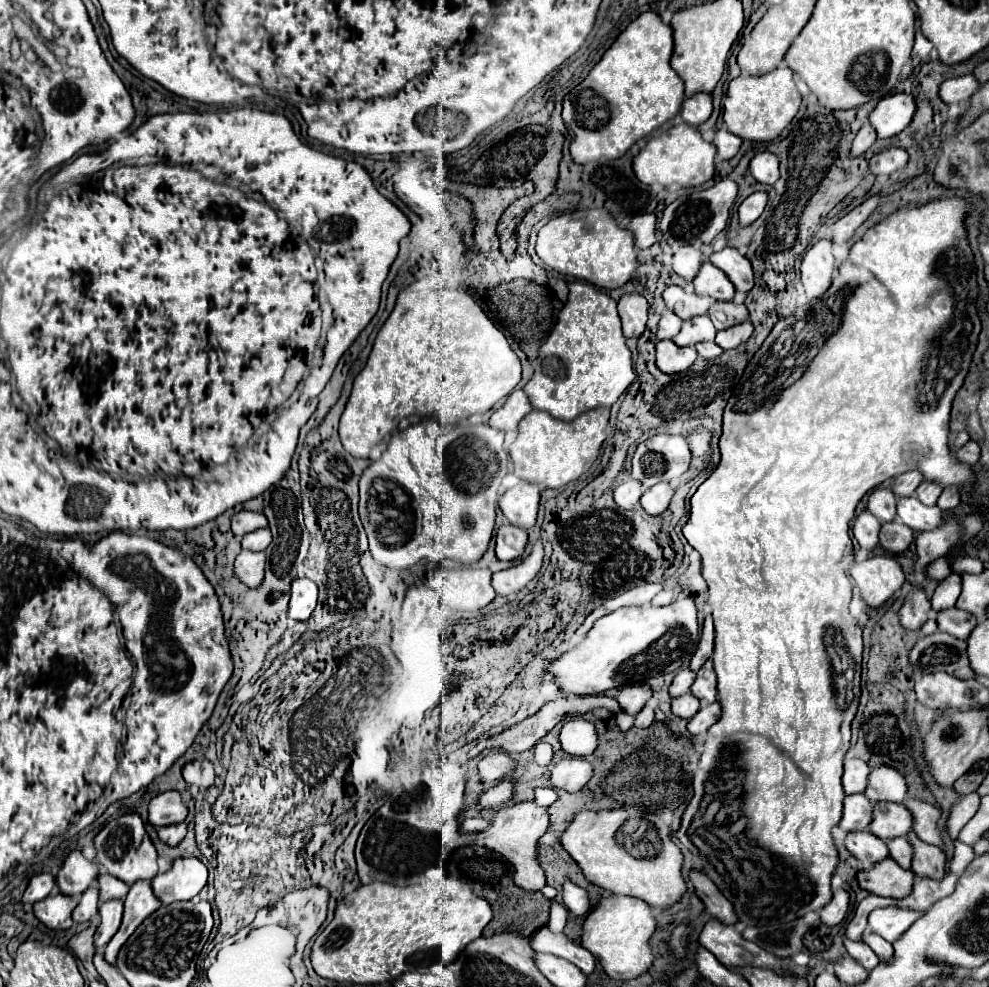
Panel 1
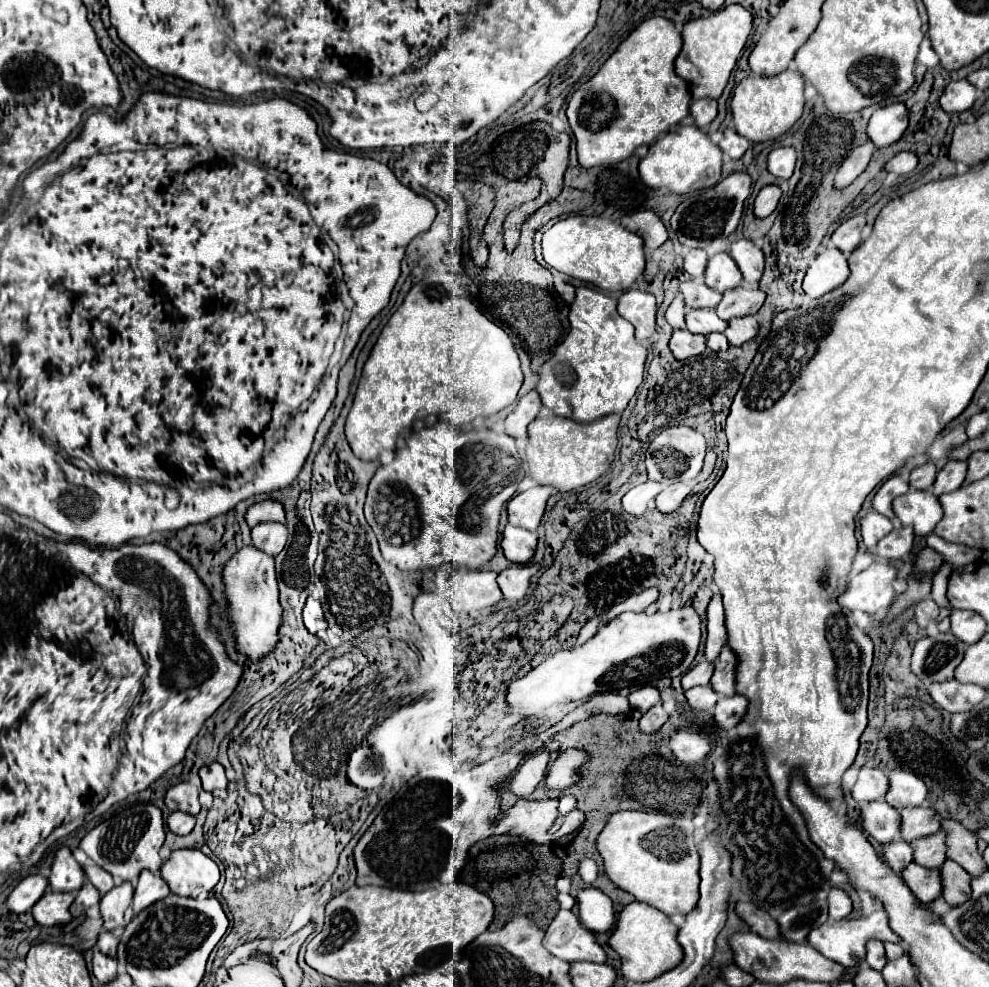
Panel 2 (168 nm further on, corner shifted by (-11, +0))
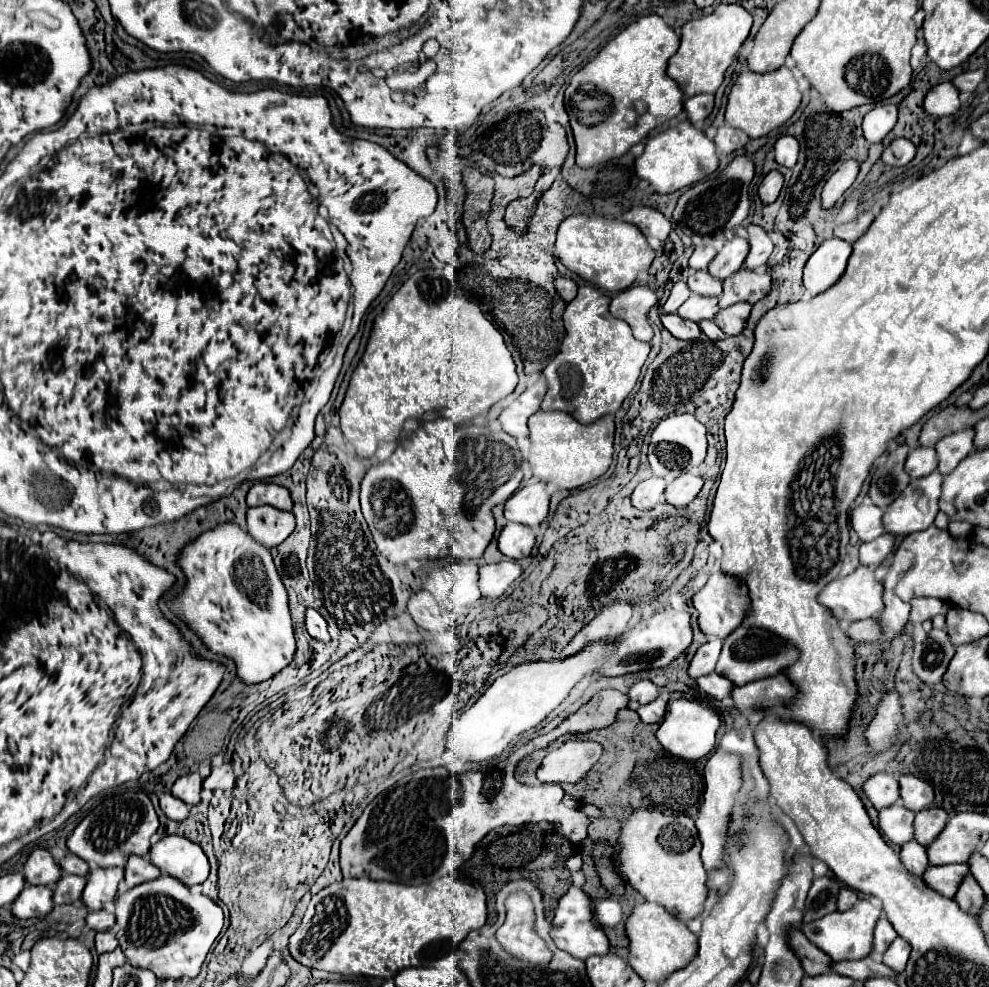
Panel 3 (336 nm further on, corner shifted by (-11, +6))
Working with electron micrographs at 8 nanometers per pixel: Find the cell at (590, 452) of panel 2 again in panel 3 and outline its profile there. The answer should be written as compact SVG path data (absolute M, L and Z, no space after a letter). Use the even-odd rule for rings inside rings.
M539 409L529 417L529 465L533 475L543 483L557 483L559 489L575 489L597 477L601 477L613 459L613 435L615 423L613 415L603 415L601 419L583 425L561 411L543 411Z

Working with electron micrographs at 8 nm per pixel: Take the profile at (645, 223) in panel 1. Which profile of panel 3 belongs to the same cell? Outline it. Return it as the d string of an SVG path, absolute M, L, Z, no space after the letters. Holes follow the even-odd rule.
M643 205L631 207L629 211L625 211L623 221L637 225L645 237L657 237L661 241L665 241L671 231L671 223L665 219L663 213L651 207L643 207Z

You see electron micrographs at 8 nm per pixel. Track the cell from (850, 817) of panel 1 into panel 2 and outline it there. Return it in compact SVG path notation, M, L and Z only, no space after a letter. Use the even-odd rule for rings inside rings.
M873 801L861 809L863 829L879 843L891 843L899 837L901 815L885 801Z

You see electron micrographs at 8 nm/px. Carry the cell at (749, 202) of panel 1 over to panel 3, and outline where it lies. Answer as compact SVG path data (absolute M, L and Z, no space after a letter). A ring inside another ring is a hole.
M779 171L767 173L759 185L759 197L761 197L763 205L771 205L779 197L781 187L783 187L783 175Z

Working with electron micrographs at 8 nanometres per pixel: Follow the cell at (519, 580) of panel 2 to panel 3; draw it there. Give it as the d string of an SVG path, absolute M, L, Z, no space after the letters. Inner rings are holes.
M503 559L501 563L483 565L479 569L479 587L483 597L487 599L499 599L505 595L509 585L519 579L523 573L523 567L513 559Z

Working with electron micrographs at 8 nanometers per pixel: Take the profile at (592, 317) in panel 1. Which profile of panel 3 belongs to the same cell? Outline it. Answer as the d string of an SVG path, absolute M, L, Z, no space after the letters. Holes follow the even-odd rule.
M583 285L567 305L563 313L567 335L555 359L543 369L549 387L541 405L545 411L565 411L579 423L591 423L607 413L615 415L635 387L649 355L649 343L637 341L629 325L609 313L609 303L611 299L605 293Z

